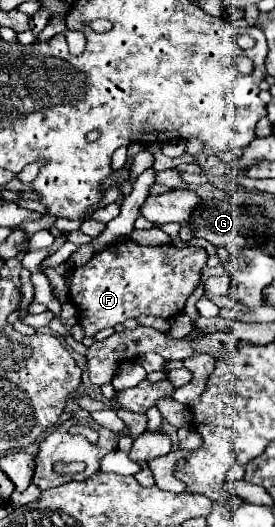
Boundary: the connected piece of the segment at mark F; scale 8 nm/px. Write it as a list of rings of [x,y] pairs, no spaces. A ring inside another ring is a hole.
[[[126,238],[106,246],[84,266],[74,268],[70,274],[68,296],[78,308],[80,326],[88,338],[104,328],[122,324],[128,318],[160,316],[170,320],[184,310],[188,296],[200,282],[200,270],[206,266],[206,262],[208,254],[204,248],[178,248],[174,244],[142,246]]]

